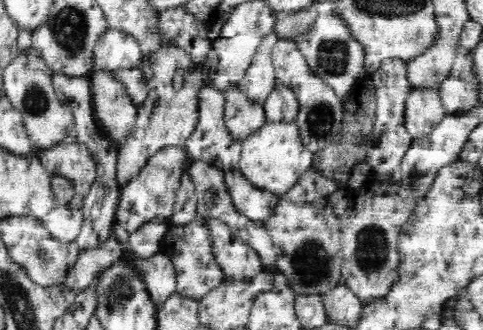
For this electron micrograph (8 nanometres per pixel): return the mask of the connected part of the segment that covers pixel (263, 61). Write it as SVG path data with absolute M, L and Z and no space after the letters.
M275 32L264 39L250 63L250 68L245 72L245 77L238 85L238 89L244 93L244 96L261 106L275 87L272 53L278 41L278 35Z

